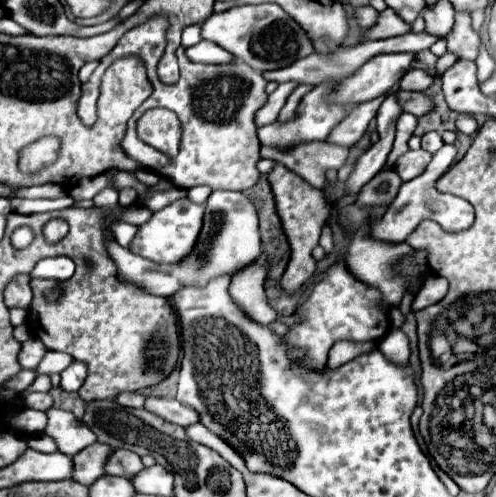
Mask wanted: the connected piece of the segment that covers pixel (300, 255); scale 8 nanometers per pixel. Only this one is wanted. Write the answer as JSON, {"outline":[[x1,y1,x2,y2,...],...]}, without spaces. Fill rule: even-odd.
{"outline":[[281,164,273,172,269,172,267,178,271,182,271,188,273,188,273,194,277,200,277,212,283,222,283,230,291,244,291,260,283,274,281,286,283,286,283,290,293,292,293,290,301,288,315,272,315,260,311,256,311,250,317,246,319,234,321,234,323,226,327,224,329,208,327,208,327,200,321,190,313,188,311,184,305,184,305,180,301,180,299,176,295,176,291,170,287,170]]}

